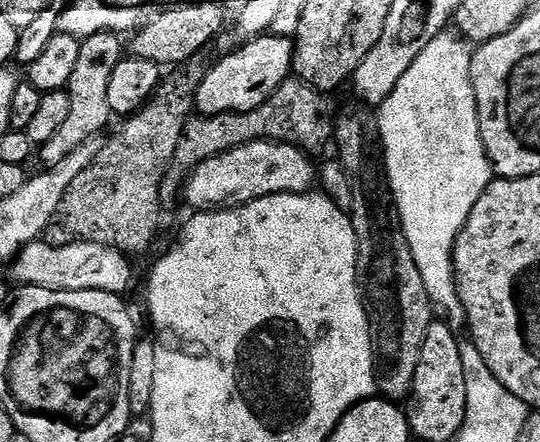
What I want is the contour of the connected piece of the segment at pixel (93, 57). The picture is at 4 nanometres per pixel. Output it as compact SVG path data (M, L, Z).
M106 30L81 41L80 57L68 87L72 100L68 120L60 127L60 132L56 132L52 140L48 140L48 144L40 147L43 167L49 168L60 164L62 160L68 160L68 156L72 156L76 148L80 148L90 138L99 137L103 133L101 130L112 121L108 108L108 84L116 64L120 64L124 57L124 42L121 40L123 39L117 33Z

